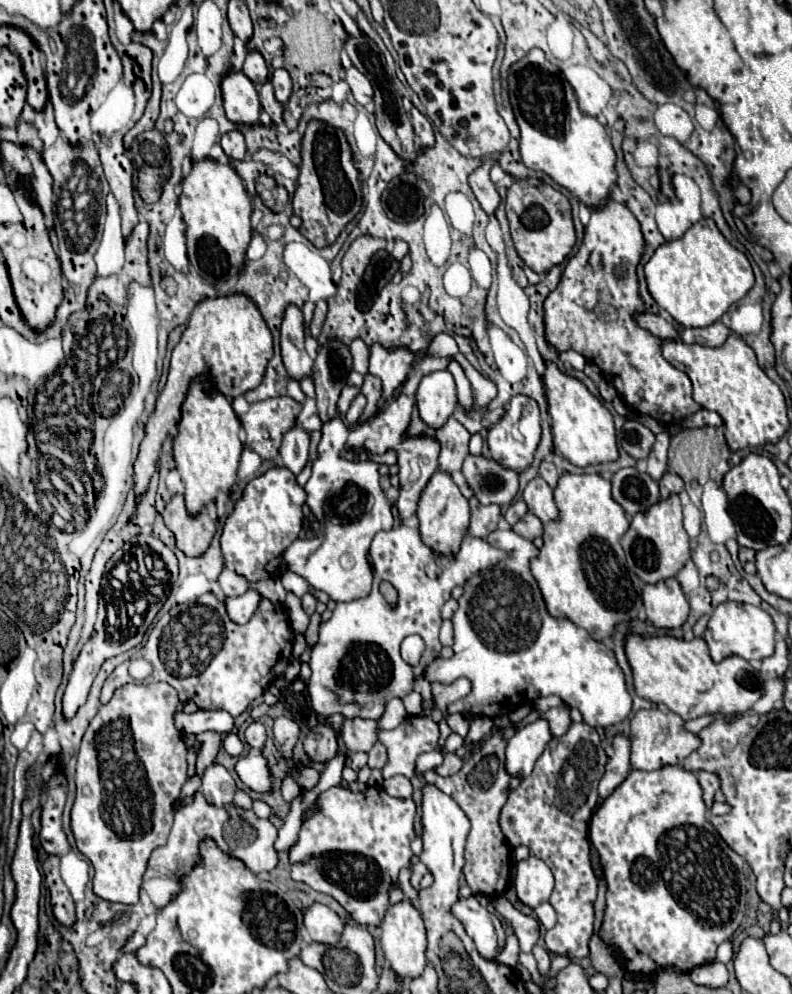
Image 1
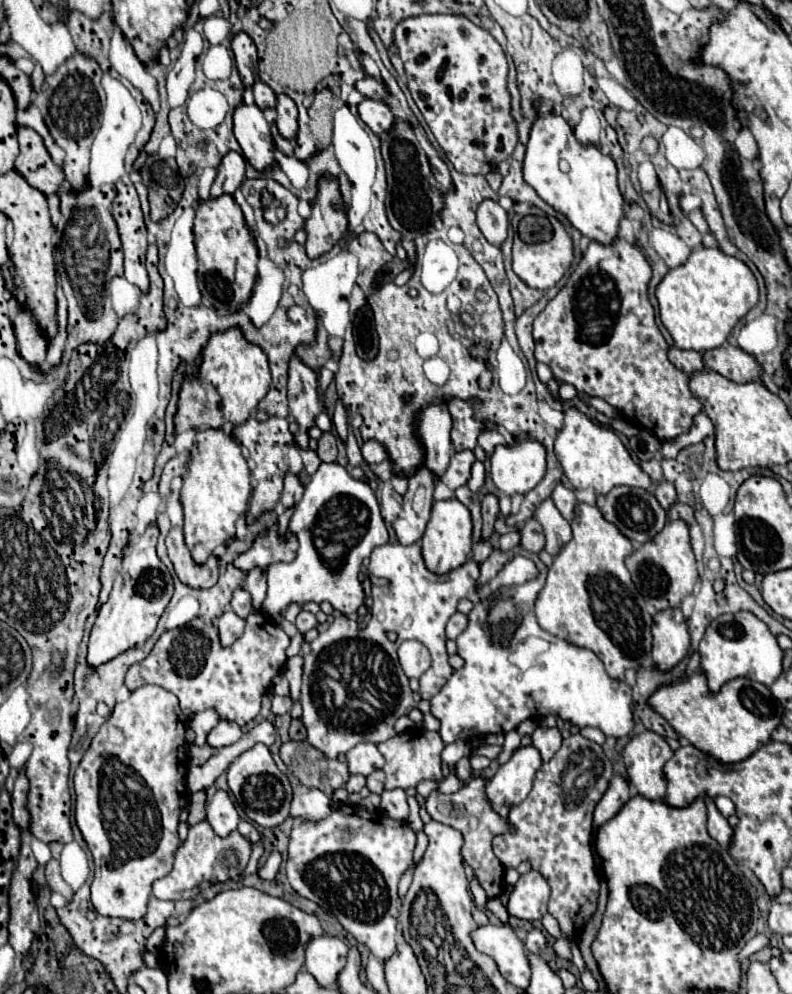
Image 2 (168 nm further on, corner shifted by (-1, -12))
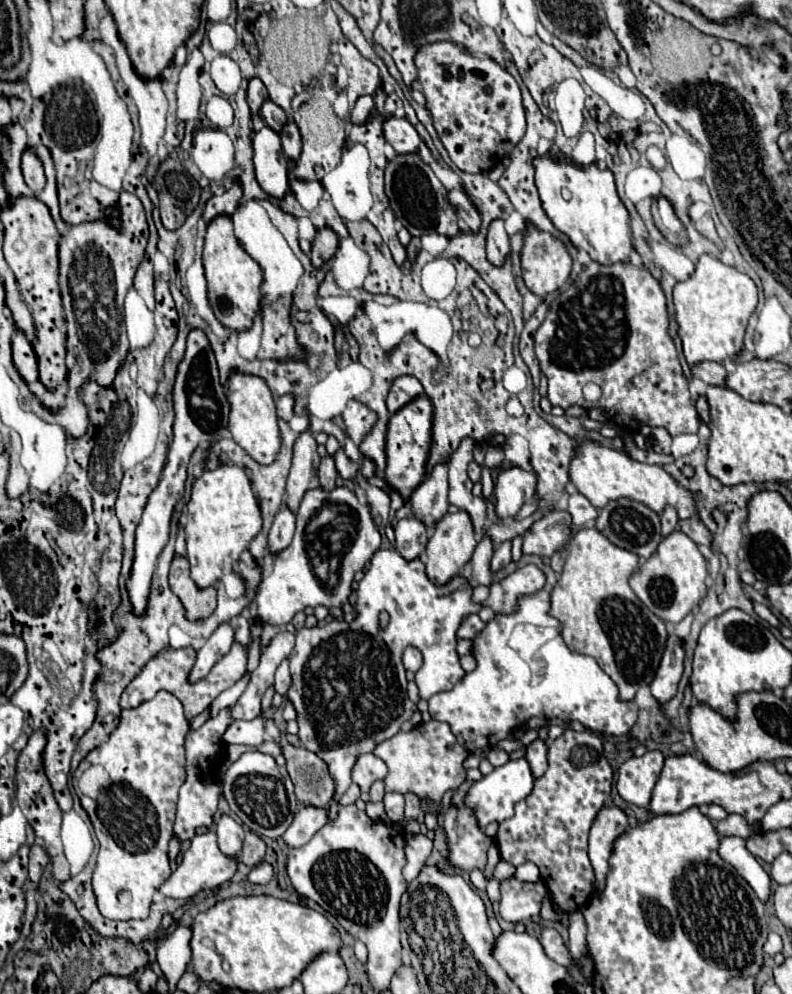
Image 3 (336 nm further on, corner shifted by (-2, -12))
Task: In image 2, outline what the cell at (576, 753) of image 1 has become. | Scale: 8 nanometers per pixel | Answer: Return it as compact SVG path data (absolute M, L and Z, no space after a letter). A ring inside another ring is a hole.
M581 734L567 736L555 756L539 768L529 796L511 808L507 822L513 826L513 832L493 838L495 856L505 868L517 868L527 860L547 880L551 888L549 914L561 926L561 938L553 946L559 958L571 958L565 936L575 936L577 924L581 930L597 906L599 880L593 862L593 808L605 794L611 778L611 760L599 744Z

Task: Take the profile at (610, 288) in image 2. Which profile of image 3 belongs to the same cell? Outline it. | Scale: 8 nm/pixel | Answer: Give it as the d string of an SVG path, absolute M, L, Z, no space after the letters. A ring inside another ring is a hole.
M590 262L574 282L574 290L560 296L556 304L548 310L544 322L534 334L534 352L540 362L542 372L548 378L548 398L552 406L588 406L602 408L610 414L612 422L624 432L632 434L638 426L660 426L666 428L670 436L684 432L698 432L700 416L696 412L696 398L688 390L688 378L676 360L676 348L668 336L666 318L666 298L658 280L648 268L636 268L630 262L600 264ZM594 382L602 388L602 398L598 402L586 402L582 396L582 386Z

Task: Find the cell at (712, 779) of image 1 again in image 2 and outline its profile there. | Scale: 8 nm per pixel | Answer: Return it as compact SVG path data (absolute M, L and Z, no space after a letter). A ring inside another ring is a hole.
M707 800L707 812L709 812L709 820L707 820L709 836L713 840L717 840L721 846L729 848L731 846L731 838L733 838L733 828L729 826L727 818L721 816L721 812L715 808L713 800Z

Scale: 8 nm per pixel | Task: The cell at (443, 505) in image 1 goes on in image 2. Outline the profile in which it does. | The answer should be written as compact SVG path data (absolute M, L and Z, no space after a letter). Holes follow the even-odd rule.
M455 498L445 500L445 502L435 502L431 520L429 520L425 536L421 540L421 550L423 550L427 570L431 570L433 574L447 574L447 572L459 568L469 558L471 546L473 546L473 536L471 536L469 510Z

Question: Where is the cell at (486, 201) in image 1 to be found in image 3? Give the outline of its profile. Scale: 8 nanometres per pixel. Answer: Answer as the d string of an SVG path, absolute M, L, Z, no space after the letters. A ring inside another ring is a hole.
M494 218L488 226L486 252L488 252L488 260L492 264L502 264L504 258L508 256L508 252L510 252L510 238L504 230L504 220L502 218Z

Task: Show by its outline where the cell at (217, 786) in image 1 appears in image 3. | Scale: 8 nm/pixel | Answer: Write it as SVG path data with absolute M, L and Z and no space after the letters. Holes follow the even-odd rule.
M222 814L216 822L216 834L218 834L220 850L226 856L236 858L240 848L242 848L242 836L244 836L242 826L234 818L230 818L228 814Z

